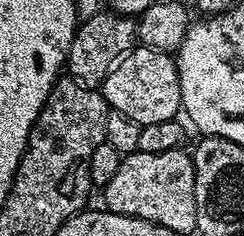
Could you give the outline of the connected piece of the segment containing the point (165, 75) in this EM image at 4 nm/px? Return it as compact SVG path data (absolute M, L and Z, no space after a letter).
M133 48L116 64L114 71L110 71L104 80L102 92L111 108L122 111L122 115L130 115L130 119L137 121L140 126L173 120L176 112L179 114L182 109L180 72L176 69L175 60L157 49Z

